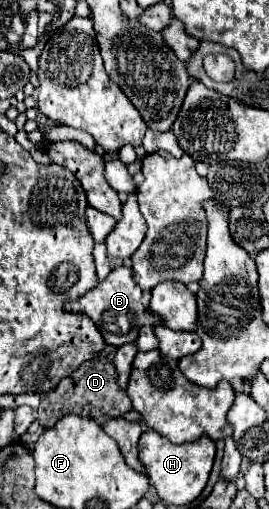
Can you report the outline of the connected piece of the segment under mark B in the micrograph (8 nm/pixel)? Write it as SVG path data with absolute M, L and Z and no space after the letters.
M126 266L112 270L106 280L98 282L98 286L94 290L86 292L78 300L66 302L64 310L84 312L98 326L104 342L110 346L116 346L116 348L120 348L128 342L134 342L138 338L138 330L144 324L150 324L150 326L158 324L158 320L146 312L146 308L142 304L142 290L132 278L132 268L126 268Z

